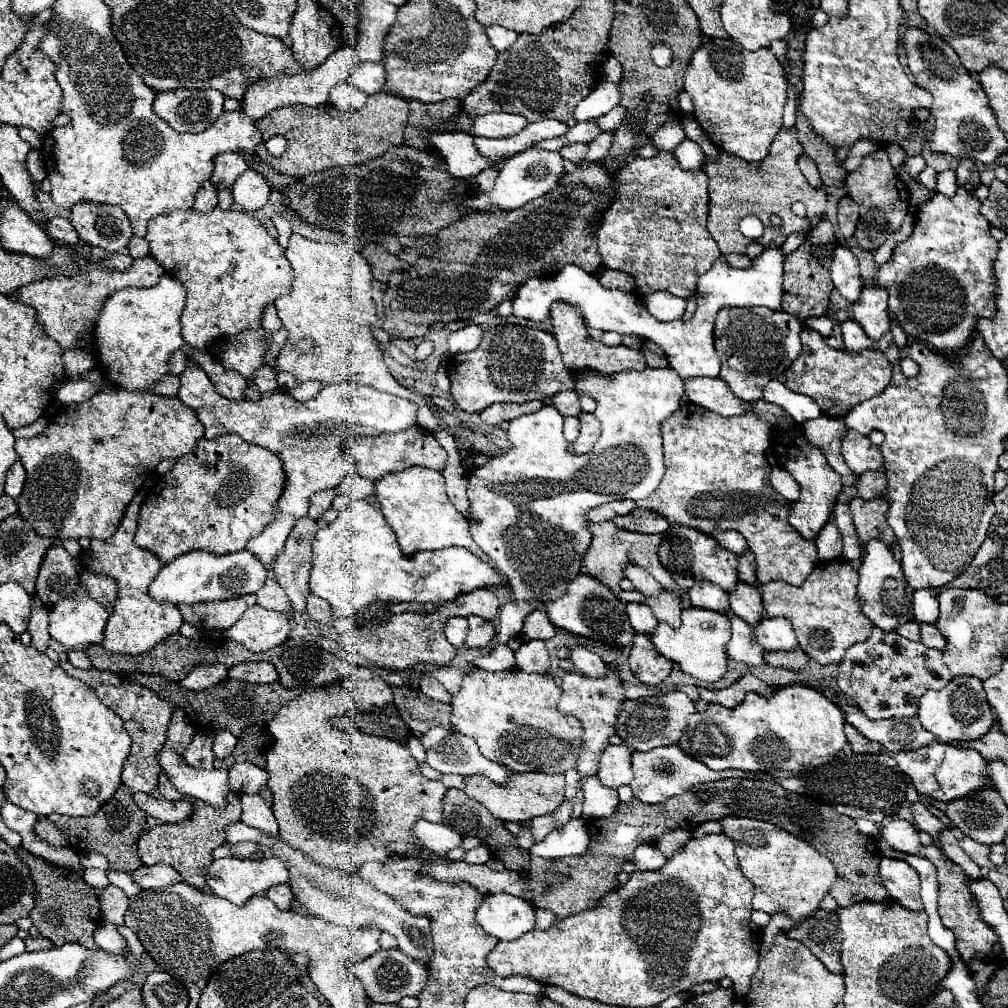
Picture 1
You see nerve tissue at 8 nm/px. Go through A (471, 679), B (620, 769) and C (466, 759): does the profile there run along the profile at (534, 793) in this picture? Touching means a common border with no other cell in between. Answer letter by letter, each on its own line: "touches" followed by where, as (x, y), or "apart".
A: touches (537, 771)
B: apart
C: touches (489, 778)

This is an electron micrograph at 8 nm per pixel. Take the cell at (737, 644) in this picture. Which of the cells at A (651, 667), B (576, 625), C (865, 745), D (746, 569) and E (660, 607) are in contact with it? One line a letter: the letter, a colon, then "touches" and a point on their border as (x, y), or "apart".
A: apart
B: apart
C: apart
D: apart
E: apart

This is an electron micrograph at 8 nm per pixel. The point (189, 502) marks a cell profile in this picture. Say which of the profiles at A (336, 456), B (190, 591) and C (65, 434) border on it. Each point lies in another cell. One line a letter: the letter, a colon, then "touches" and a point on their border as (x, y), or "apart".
A: touches (276, 456)
B: touches (206, 552)
C: touches (191, 450)

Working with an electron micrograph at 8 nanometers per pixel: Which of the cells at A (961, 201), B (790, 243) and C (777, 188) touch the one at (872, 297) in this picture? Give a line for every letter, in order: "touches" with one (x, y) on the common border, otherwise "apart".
A: touches (887, 296)
B: apart
C: apart

